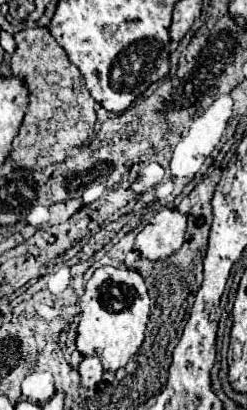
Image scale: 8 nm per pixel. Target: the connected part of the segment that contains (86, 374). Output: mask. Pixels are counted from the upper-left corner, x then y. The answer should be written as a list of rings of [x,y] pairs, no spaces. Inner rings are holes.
[[[85,357],[79,363],[77,371],[81,377],[81,387],[85,387],[85,389],[93,389],[101,381],[101,375],[103,375],[103,367],[101,367],[99,357]]]

